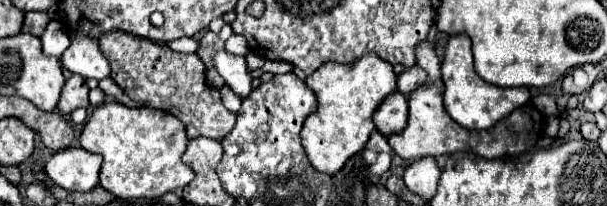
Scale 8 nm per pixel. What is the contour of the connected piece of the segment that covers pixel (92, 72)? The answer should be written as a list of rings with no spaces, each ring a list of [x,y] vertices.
[[[72,39],[72,45],[62,55],[62,65],[84,79],[100,81],[110,77],[110,63],[100,53],[98,43],[90,43],[90,39]]]

